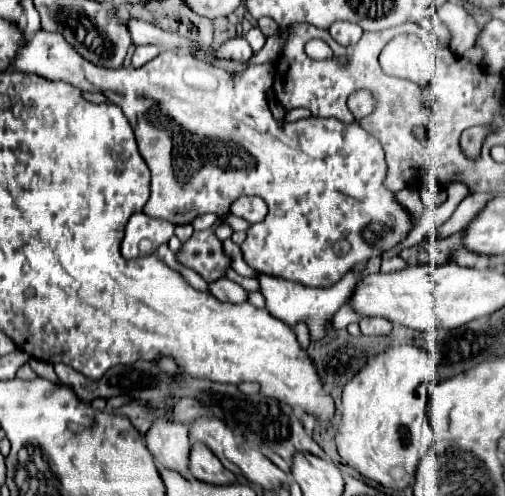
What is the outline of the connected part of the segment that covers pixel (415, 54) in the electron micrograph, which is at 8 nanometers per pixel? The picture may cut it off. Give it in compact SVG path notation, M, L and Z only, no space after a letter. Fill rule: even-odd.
M418 36L392 38L380 54L380 64L390 66L394 76L408 78L420 88L430 86L430 78L434 72L434 60L424 50Z

